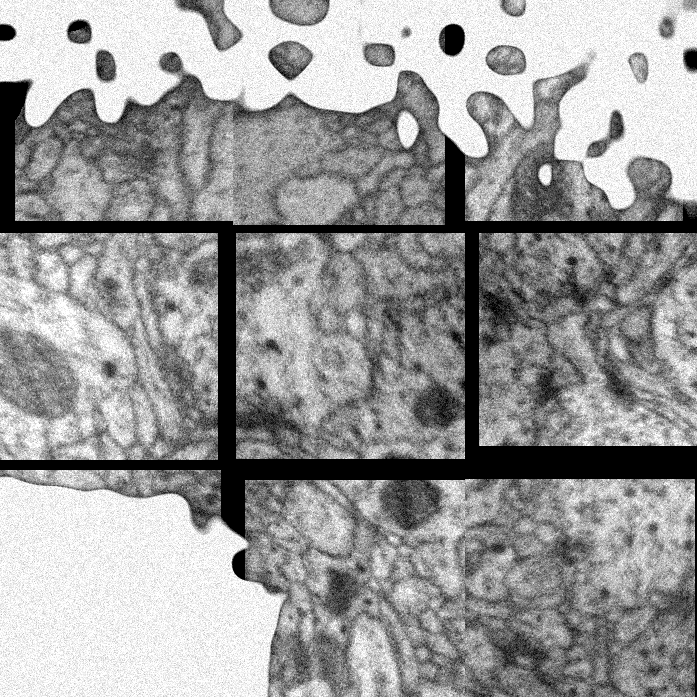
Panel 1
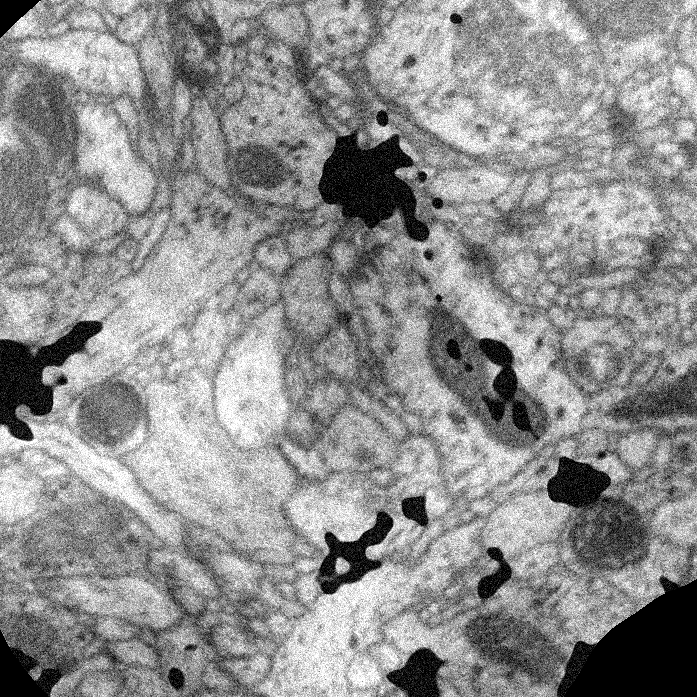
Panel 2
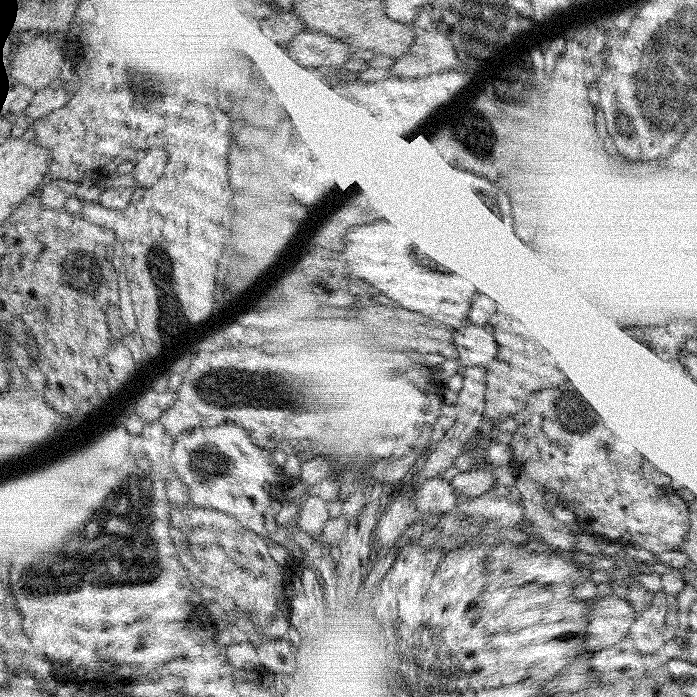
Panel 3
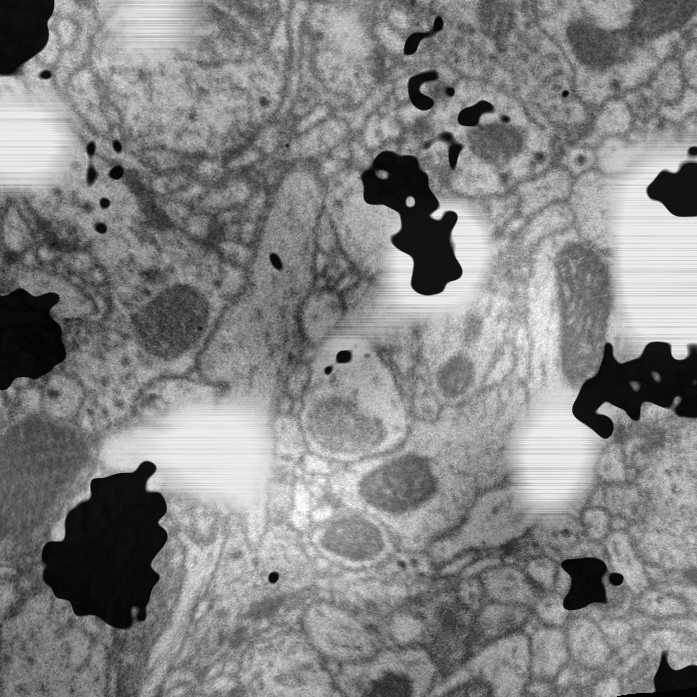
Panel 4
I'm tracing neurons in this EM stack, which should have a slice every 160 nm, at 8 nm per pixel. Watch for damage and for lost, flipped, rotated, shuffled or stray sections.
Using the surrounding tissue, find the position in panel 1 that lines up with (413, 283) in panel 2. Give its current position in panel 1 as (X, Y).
(495, 340)

